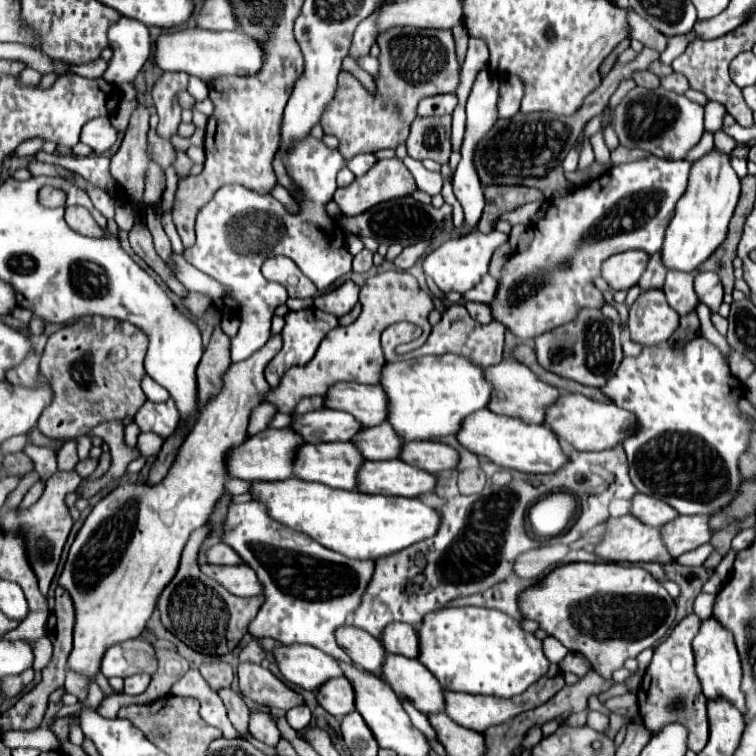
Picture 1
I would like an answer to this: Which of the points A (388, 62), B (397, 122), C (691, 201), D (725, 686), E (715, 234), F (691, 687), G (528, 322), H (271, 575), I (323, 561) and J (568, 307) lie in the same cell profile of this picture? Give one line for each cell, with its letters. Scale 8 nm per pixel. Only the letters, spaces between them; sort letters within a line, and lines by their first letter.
A B
C E
D
F
G J
H I

